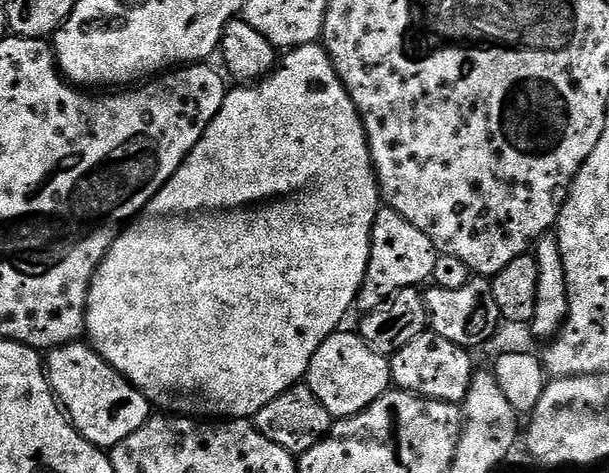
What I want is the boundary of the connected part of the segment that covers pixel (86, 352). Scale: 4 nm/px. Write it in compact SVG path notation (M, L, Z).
M84 341L70 342L68 346L58 346L48 351L44 359L45 375L49 377L49 386L58 403L63 407L70 423L87 439L92 446L112 448L118 446L131 432L139 432L143 424L151 417L151 403L142 396L137 387L126 380L111 364L104 362L92 346Z

